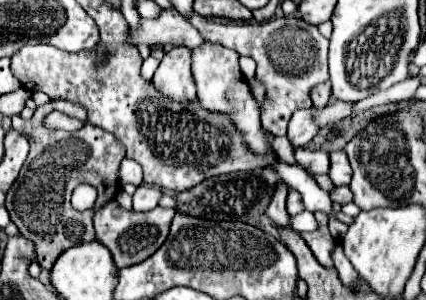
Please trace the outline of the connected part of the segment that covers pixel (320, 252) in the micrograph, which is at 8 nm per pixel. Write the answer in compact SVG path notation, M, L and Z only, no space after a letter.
M315 213L317 221L319 221L319 229L313 231L313 233L303 233L303 239L305 243L309 245L309 249L313 251L313 255L317 257L317 261L325 267L331 267L333 261L331 261L331 249L335 245L335 239L331 237L329 229L327 229L327 215L323 213Z

